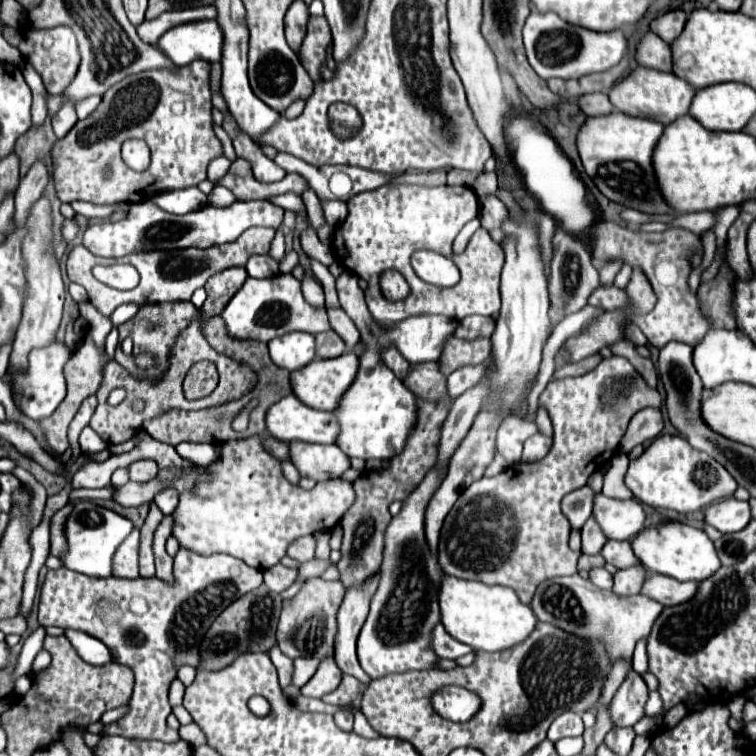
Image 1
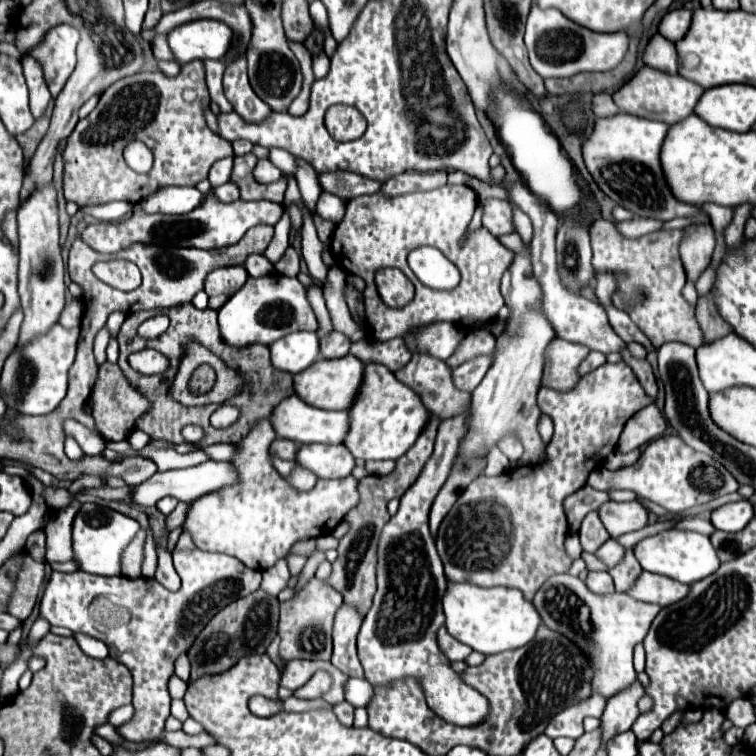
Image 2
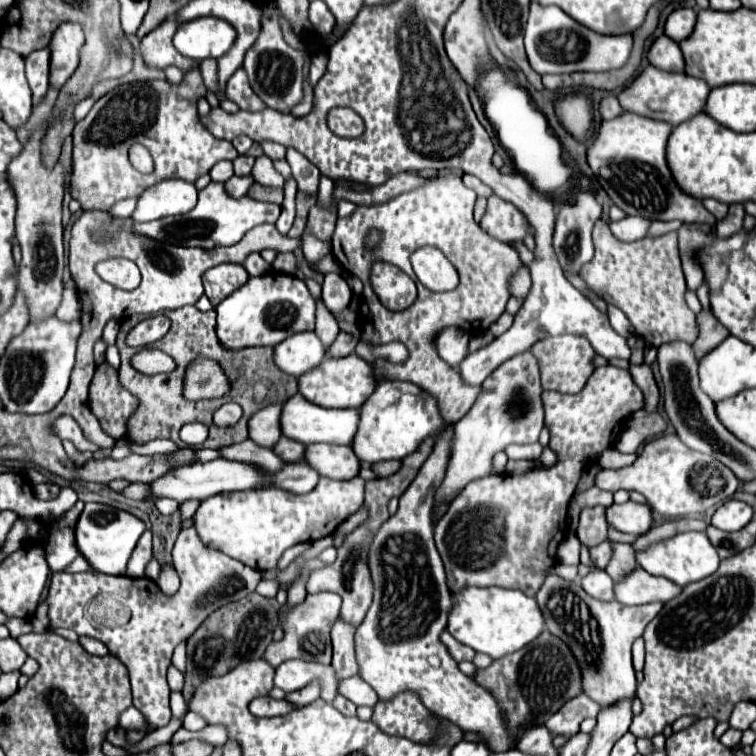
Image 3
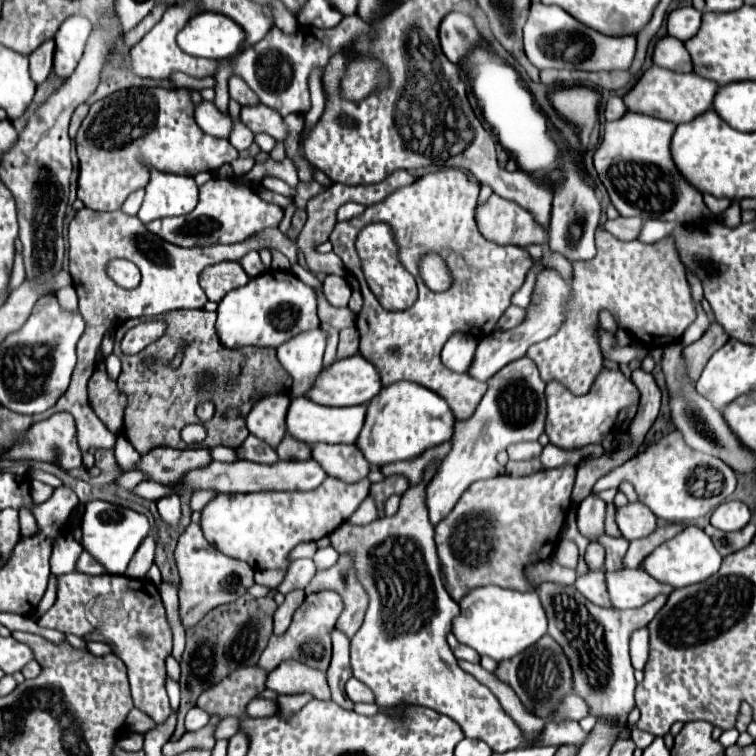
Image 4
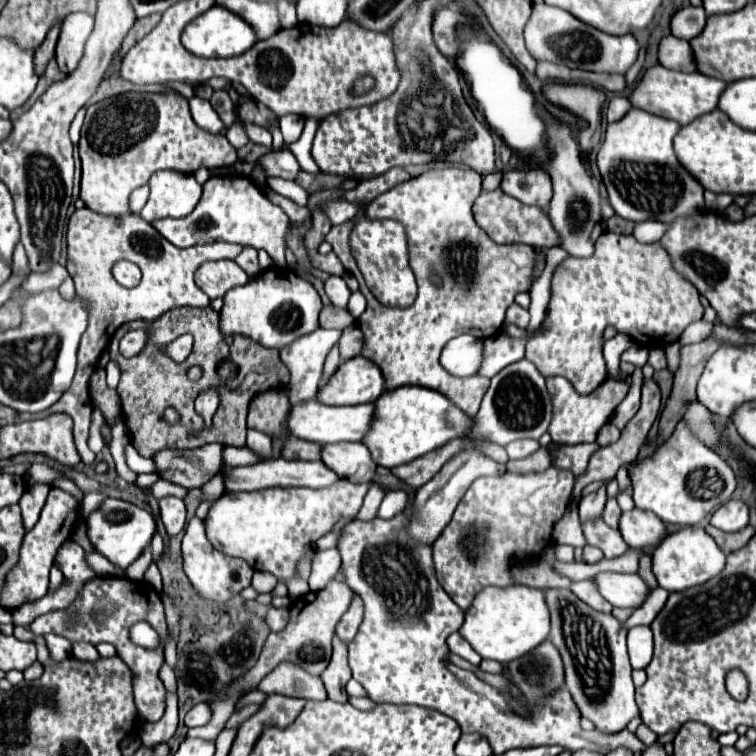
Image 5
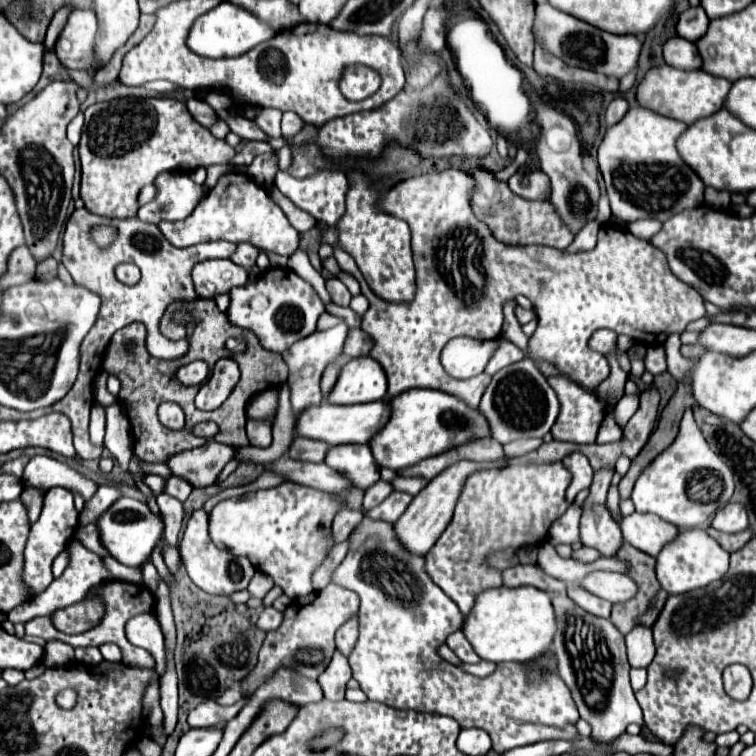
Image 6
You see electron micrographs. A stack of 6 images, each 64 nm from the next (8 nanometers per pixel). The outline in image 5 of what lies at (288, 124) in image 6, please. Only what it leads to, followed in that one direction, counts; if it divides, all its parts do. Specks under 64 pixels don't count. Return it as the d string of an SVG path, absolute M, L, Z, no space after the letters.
M286 114L280 118L280 130L284 134L284 144L292 144L300 138L304 128L304 118L298 114Z

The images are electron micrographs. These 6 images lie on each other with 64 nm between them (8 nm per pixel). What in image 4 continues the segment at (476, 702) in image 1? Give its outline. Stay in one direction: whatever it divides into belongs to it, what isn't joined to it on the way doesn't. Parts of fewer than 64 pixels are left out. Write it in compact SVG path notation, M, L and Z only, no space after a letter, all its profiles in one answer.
M438 462L428 464L422 480L416 486L410 486L402 494L400 508L394 516L374 520L366 526L352 526L344 522L330 534L332 548L338 554L348 552L354 558L358 580L364 584L370 596L370 606L366 610L364 624L352 636L352 670L354 670L354 676L374 692L376 704L380 708L396 706L400 702L432 708L456 720L468 738L484 740L492 748L492 752L508 752L524 746L520 728L502 710L498 698L484 684L480 684L474 676L466 674L458 666L446 642L446 634L450 632L452 618L460 614L460 608L444 588L442 570L438 564L438 554L434 544L434 526L428 520L426 504L422 504L422 488L426 488L426 480L432 480L436 476L438 468L440 468Z

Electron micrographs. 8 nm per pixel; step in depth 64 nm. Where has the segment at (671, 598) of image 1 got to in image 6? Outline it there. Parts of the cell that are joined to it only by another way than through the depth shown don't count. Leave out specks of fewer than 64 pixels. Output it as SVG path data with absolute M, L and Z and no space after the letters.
M592 572L584 580L580 580L578 584L584 586L588 592L592 592L612 604L626 602L636 596L636 584L634 584L634 580L630 580L628 574Z

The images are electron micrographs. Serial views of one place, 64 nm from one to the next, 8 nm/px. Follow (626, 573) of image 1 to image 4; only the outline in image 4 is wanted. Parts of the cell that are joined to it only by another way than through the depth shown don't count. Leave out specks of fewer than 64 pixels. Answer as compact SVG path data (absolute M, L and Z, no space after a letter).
M608 534L600 536L598 538L600 544L604 544L606 548L606 570L614 572L614 570L622 570L622 560L626 556L626 550L628 550L628 540L620 540L620 538L612 538Z

